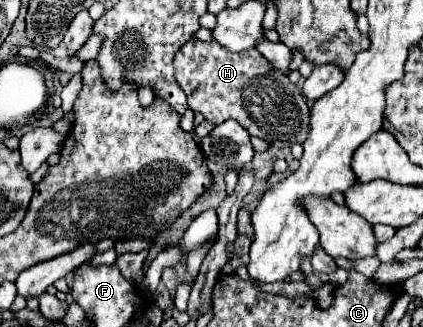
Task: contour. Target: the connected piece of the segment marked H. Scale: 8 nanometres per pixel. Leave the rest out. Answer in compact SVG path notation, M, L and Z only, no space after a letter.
M195 39L195 41L187 41L187 45L183 45L183 49L177 51L177 55L173 59L173 67L175 67L175 79L187 95L189 109L203 113L203 117L209 123L219 125L227 119L235 119L249 131L249 135L265 139L275 149L291 147L295 143L303 145L307 141L309 129L311 129L309 127L311 113L309 113L305 95L283 73L279 73L277 69L271 69L269 61L257 49L247 49L247 51L235 53L235 51L225 49L217 41L205 43L205 41Z

